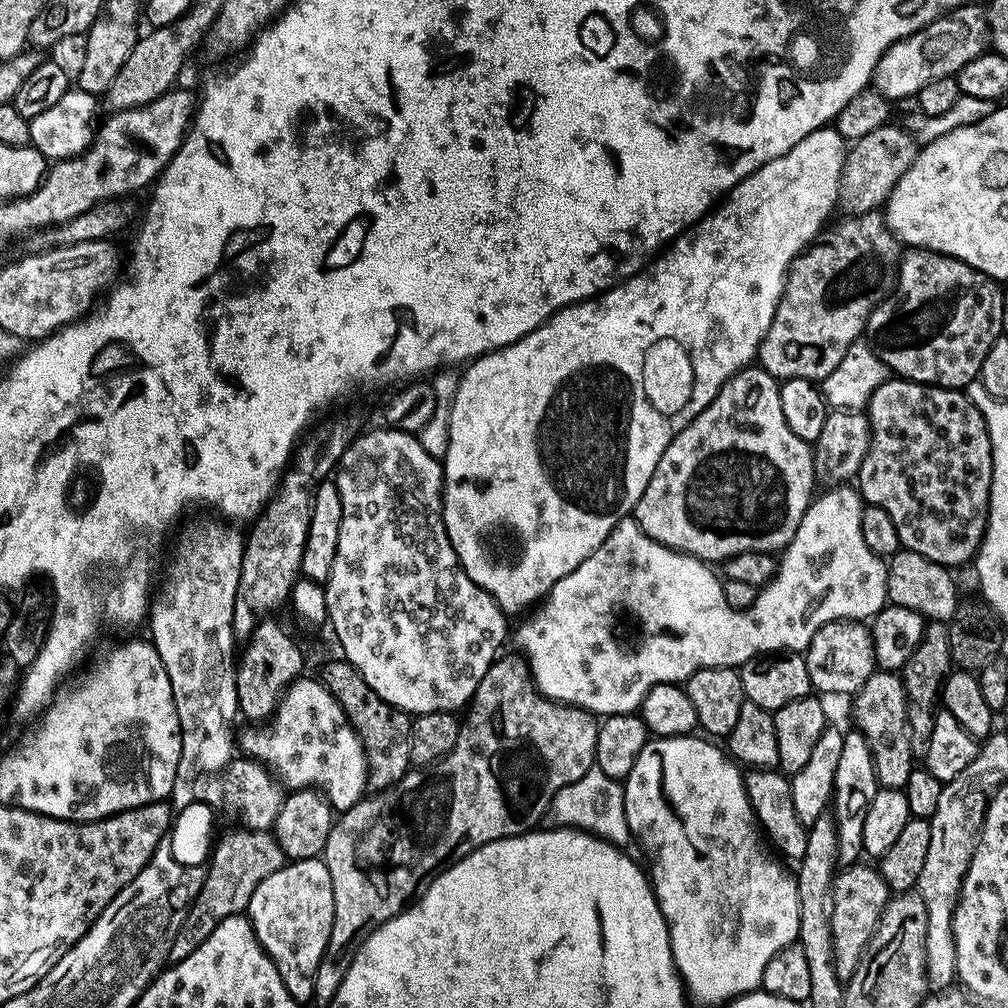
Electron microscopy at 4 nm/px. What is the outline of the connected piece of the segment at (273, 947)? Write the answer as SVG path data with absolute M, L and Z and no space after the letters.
M323 859L286 862L274 870L274 874L262 878L262 882L258 882L258 890L254 890L250 898L246 915L258 942L274 966L278 966L278 974L282 974L282 982L286 990L290 990L290 998L302 1006L307 1005L314 994L314 974L318 974L318 962L322 962L322 954L326 954L326 942L330 942L330 930L334 926L334 882L330 882L330 870L326 870Z

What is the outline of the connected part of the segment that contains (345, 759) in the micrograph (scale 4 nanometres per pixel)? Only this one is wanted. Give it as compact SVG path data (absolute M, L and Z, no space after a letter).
M298 678L293 682L280 701L276 704L276 711L265 724L247 725L241 734L238 734L240 744L247 757L256 759L267 765L268 769L288 790L311 788L319 790L337 813L350 810L359 800L363 800L368 788L368 763L364 757L364 741L360 739L360 733L352 729L348 723L342 706L326 690L319 679L304 680Z

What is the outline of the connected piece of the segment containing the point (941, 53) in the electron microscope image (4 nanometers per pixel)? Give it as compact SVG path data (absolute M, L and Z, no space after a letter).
M965 2L961 8L945 12L936 20L931 20L925 28L894 42L882 54L874 73L874 87L890 101L899 102L915 97L926 82L934 78L955 76L966 62L974 62L989 47L986 14L978 3Z

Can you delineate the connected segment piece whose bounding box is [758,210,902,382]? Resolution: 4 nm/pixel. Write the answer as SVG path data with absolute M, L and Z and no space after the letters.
M883 211L848 216L837 228L831 228L809 244L789 266L788 279L784 282L784 292L770 322L770 330L766 330L760 343L759 367L775 376L777 381L794 378L813 382L825 380L830 370L842 362L842 354L850 350L855 340L863 337L864 327L873 310L893 291L896 274L900 271L902 245L884 223Z

